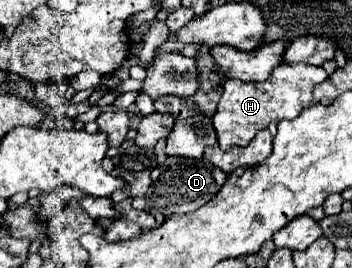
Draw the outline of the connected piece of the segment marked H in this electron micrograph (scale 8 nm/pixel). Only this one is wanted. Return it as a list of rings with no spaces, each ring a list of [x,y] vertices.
[[[279,65],[273,69],[271,77],[259,83],[243,83],[237,79],[225,81],[225,91],[219,101],[217,113],[213,115],[213,125],[217,131],[219,147],[221,149],[233,149],[233,147],[245,147],[259,129],[265,129],[271,121],[283,121],[283,119],[295,119],[303,109],[309,105],[315,105],[313,99],[313,87],[327,79],[327,73],[323,67],[311,67],[311,65]]]

